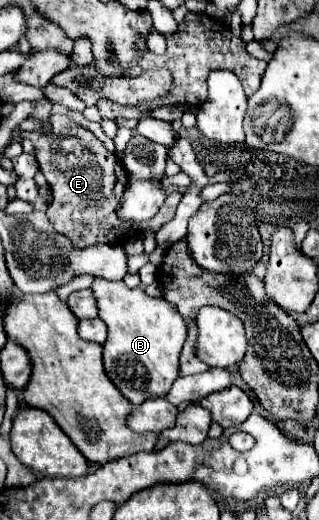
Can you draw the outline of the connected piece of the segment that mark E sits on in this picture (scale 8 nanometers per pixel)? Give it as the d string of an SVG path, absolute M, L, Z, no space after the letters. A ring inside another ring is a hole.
M68 116L66 118L50 118L52 134L22 134L30 138L36 148L36 160L42 174L52 188L52 204L46 210L46 216L58 234L66 234L74 248L86 248L96 244L124 244L128 238L142 232L156 232L166 222L170 222L176 214L176 206L182 200L182 192L174 190L160 212L140 224L130 224L118 218L120 194L128 182L128 174L120 162L120 158L106 150L104 142L98 140L92 132L76 126Z

